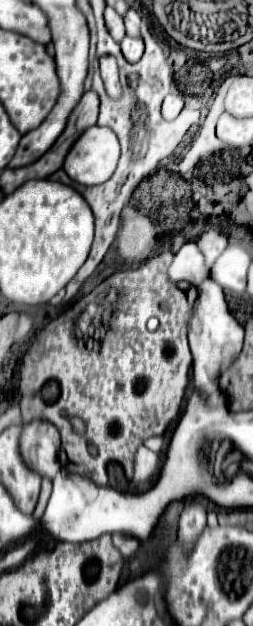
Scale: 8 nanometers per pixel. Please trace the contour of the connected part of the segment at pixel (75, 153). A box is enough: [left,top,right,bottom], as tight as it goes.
[64,126,120,186]

